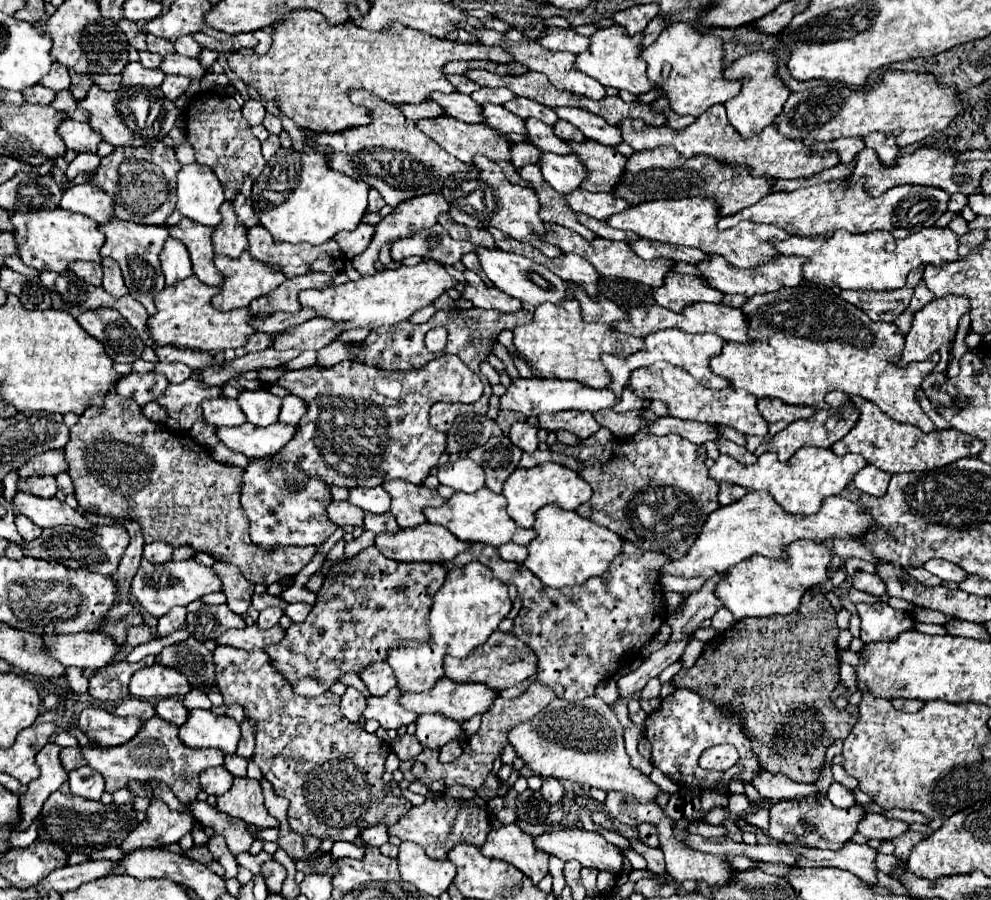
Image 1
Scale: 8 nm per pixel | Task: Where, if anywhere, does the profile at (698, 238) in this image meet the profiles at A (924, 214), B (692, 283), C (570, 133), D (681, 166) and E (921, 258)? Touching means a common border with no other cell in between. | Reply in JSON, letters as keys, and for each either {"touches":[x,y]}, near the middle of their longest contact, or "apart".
{"A":{"touches":[752,222]},"B":"apart","C":"apart","D":{"touches":[681,198]},"E":{"touches":[780,241]}}

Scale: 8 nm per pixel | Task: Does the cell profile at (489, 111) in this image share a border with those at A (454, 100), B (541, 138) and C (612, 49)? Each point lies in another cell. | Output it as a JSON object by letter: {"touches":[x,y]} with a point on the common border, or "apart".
{"A":{"touches":[480,114]},"B":{"touches":[524,127]},"C":"apart"}

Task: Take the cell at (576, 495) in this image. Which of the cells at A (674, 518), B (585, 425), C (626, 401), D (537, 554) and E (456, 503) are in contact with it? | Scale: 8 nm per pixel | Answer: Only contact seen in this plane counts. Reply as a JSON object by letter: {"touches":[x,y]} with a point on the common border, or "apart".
{"A":{"touches":[590,489]},"B":"apart","C":"apart","D":{"touches":[548,505]},"E":{"touches":[511,517]}}

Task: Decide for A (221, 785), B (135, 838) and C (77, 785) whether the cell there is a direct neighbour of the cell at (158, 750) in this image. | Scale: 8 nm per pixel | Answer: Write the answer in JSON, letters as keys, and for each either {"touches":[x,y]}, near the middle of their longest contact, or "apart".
{"A":{"touches":[204,769]},"B":{"touches":[137,781]},"C":{"touches":[99,773]}}

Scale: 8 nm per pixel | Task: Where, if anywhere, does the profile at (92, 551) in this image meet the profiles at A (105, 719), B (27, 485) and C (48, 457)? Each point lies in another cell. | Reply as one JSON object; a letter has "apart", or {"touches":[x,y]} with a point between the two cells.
{"A":"apart","B":"apart","C":"apart"}

